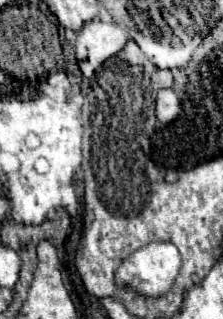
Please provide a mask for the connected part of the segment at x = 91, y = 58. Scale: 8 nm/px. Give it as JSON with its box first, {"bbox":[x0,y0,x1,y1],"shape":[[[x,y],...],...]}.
{"bbox":[76,20,130,78],"shape":[[[102,20],[88,22],[78,32],[78,40],[76,40],[76,58],[82,74],[90,78],[94,70],[104,60],[118,54],[128,40],[130,40],[128,32],[118,24],[112,22],[106,24]]]}

